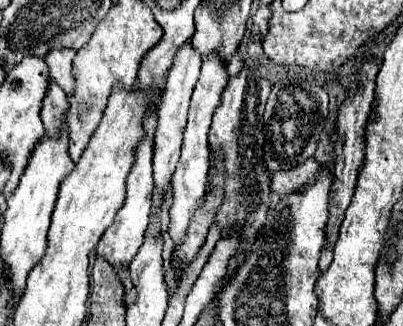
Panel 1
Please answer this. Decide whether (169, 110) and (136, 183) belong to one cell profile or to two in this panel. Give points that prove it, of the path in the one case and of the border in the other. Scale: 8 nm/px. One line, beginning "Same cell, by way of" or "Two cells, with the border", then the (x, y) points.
Two cells, with the border (154, 187), (152, 159), (154, 150), (153, 142), (155, 128), (157, 127), (158, 122), (158, 114), (156, 113), (156, 111)

